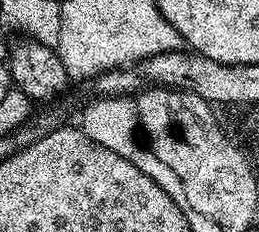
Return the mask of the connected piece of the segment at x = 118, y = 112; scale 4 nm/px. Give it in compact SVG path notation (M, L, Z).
M101 97L93 100L97 101L91 102L81 113L81 122L79 122L81 132L95 143L107 147L107 151L115 151L115 155L123 155L123 159L135 163L135 167L139 167L139 171L143 171L143 175L147 175L152 181L159 183L159 187L163 187L163 191L167 191L167 195L171 195L175 204L184 206L183 179L179 179L179 175L175 175L175 171L171 171L171 167L167 167L167 163L160 161L139 136L136 104L129 97Z

